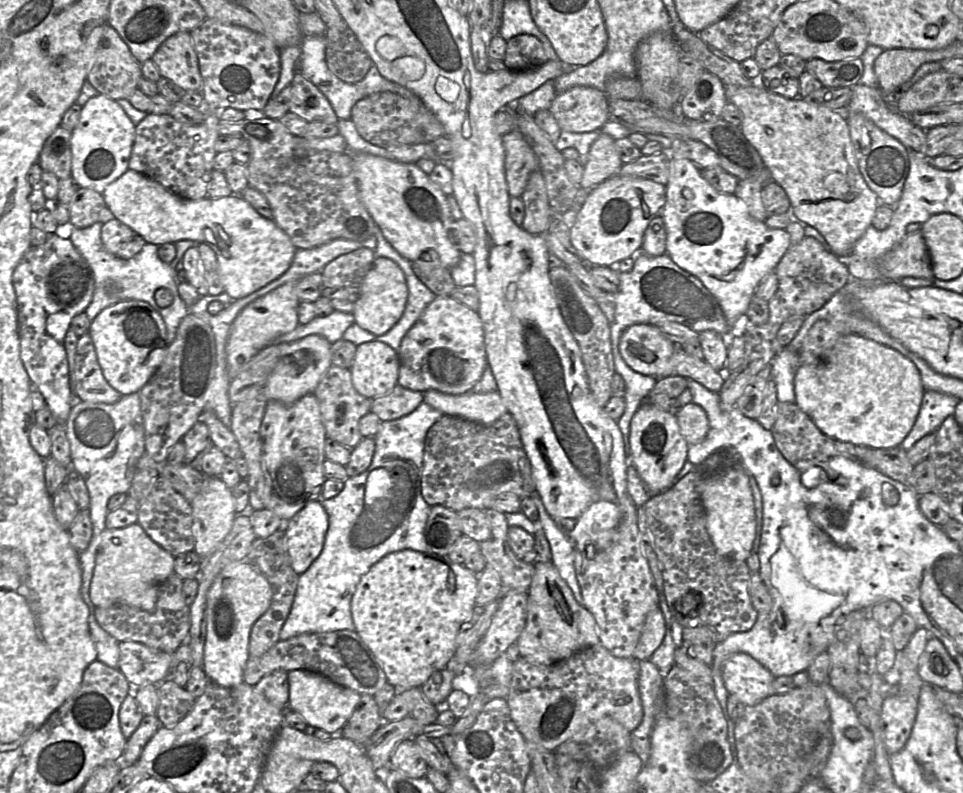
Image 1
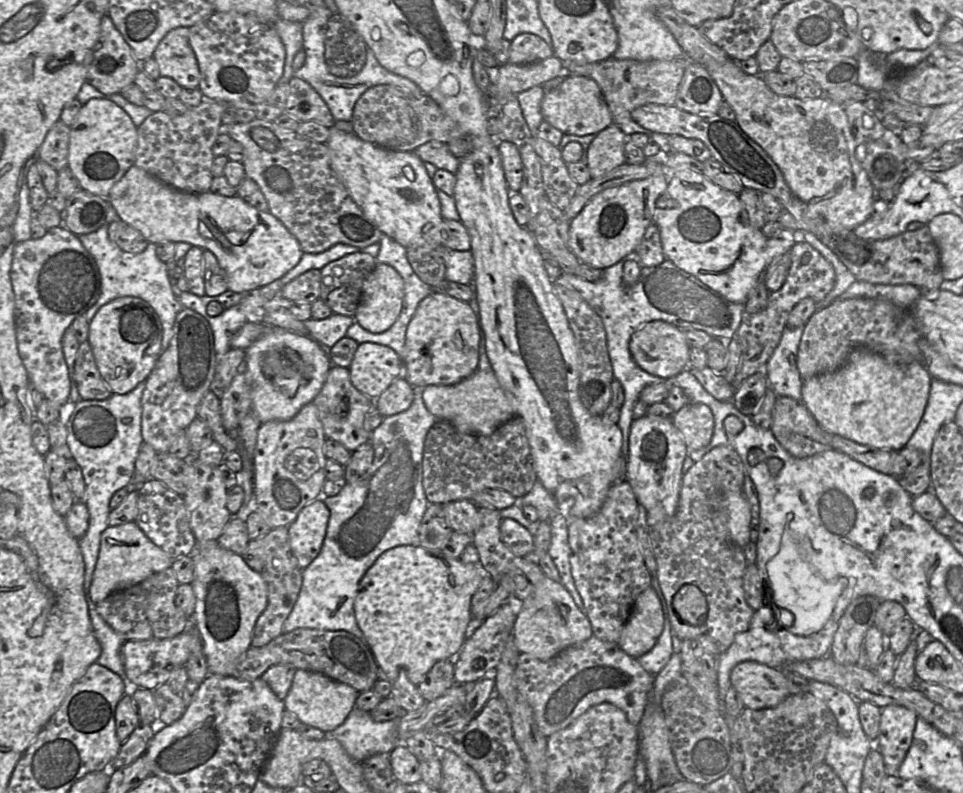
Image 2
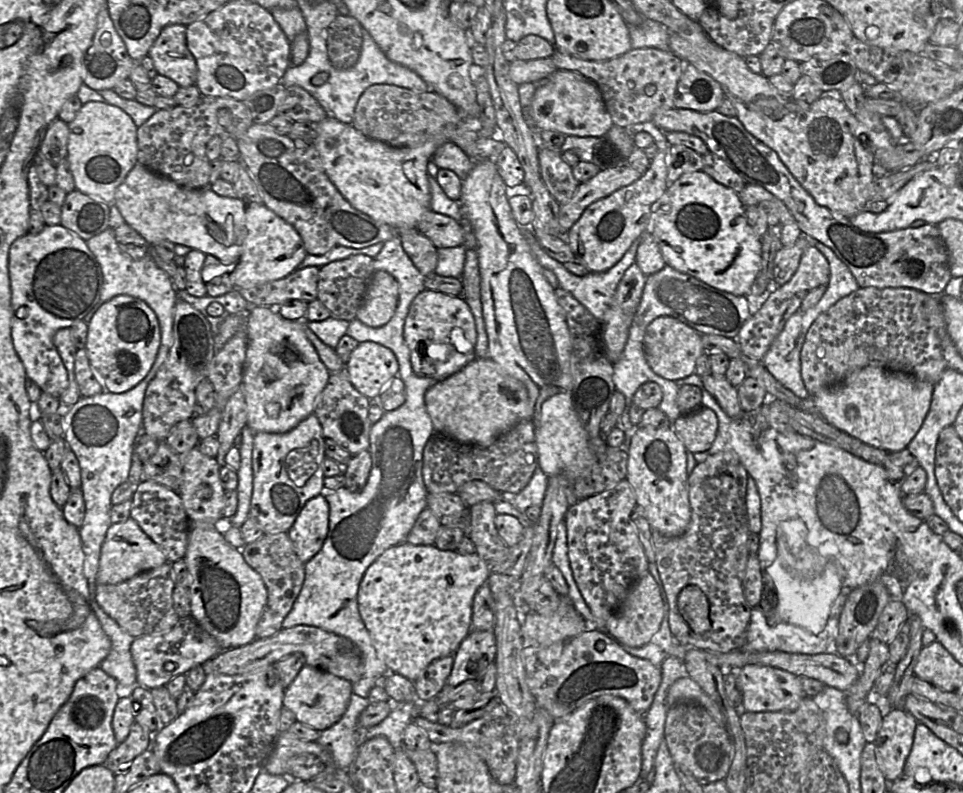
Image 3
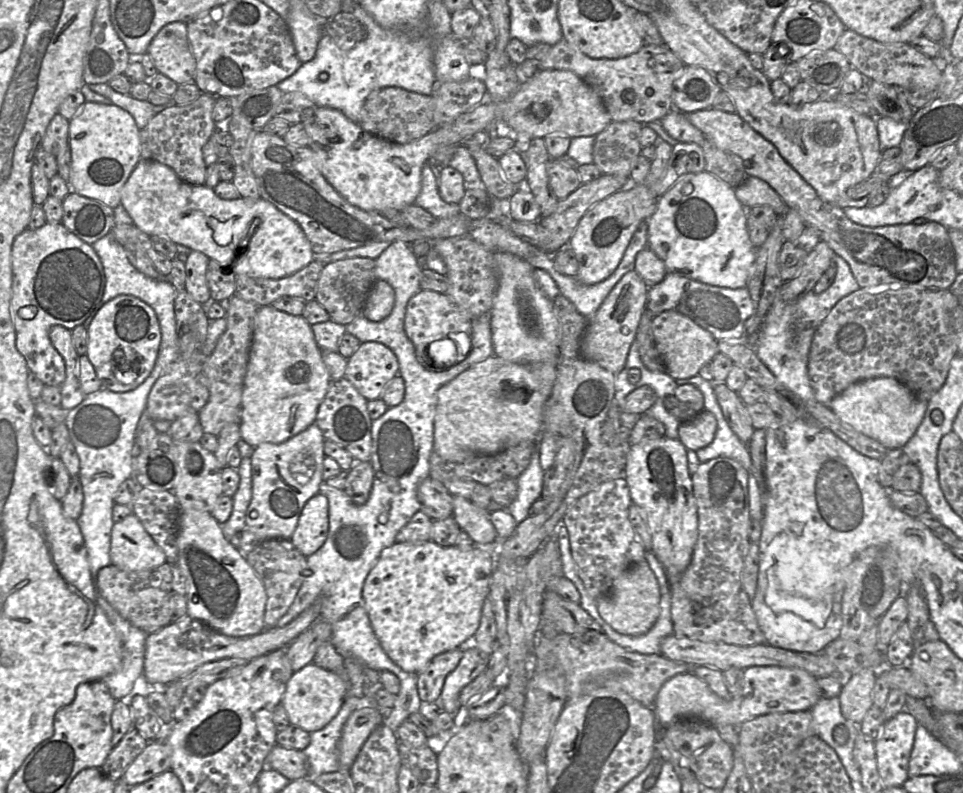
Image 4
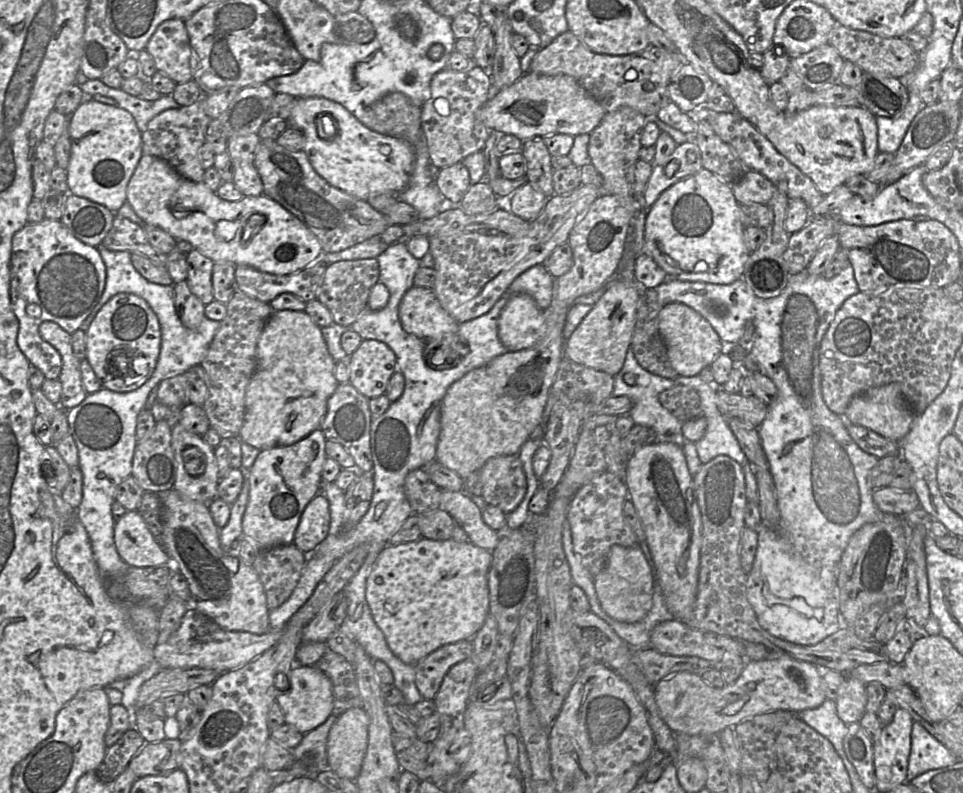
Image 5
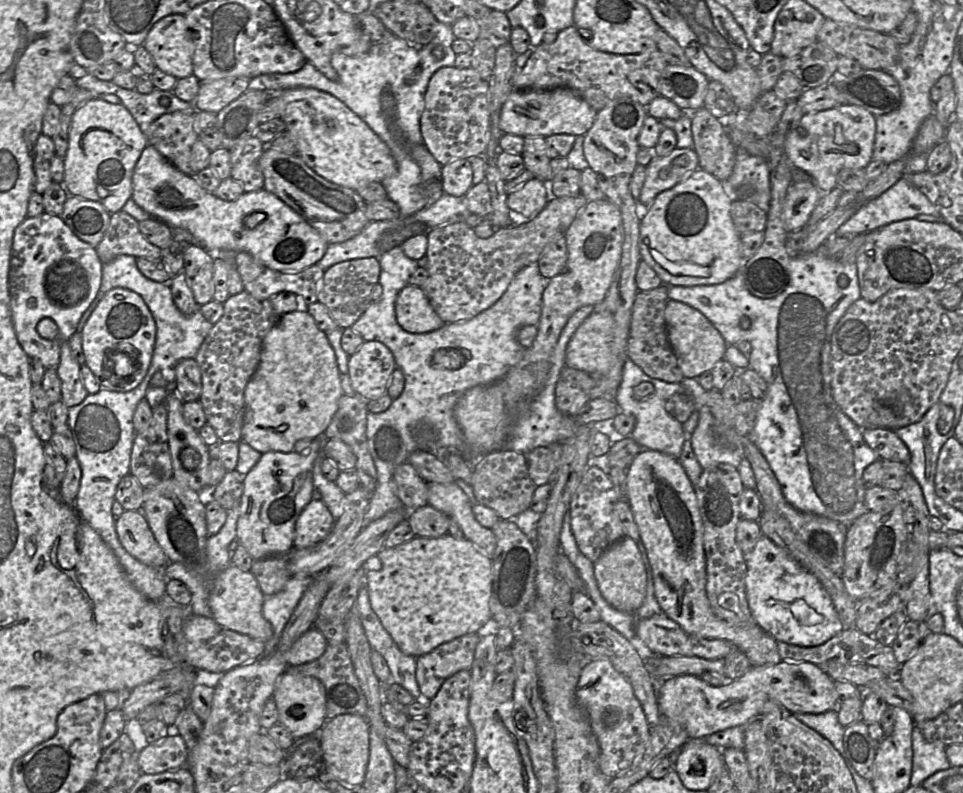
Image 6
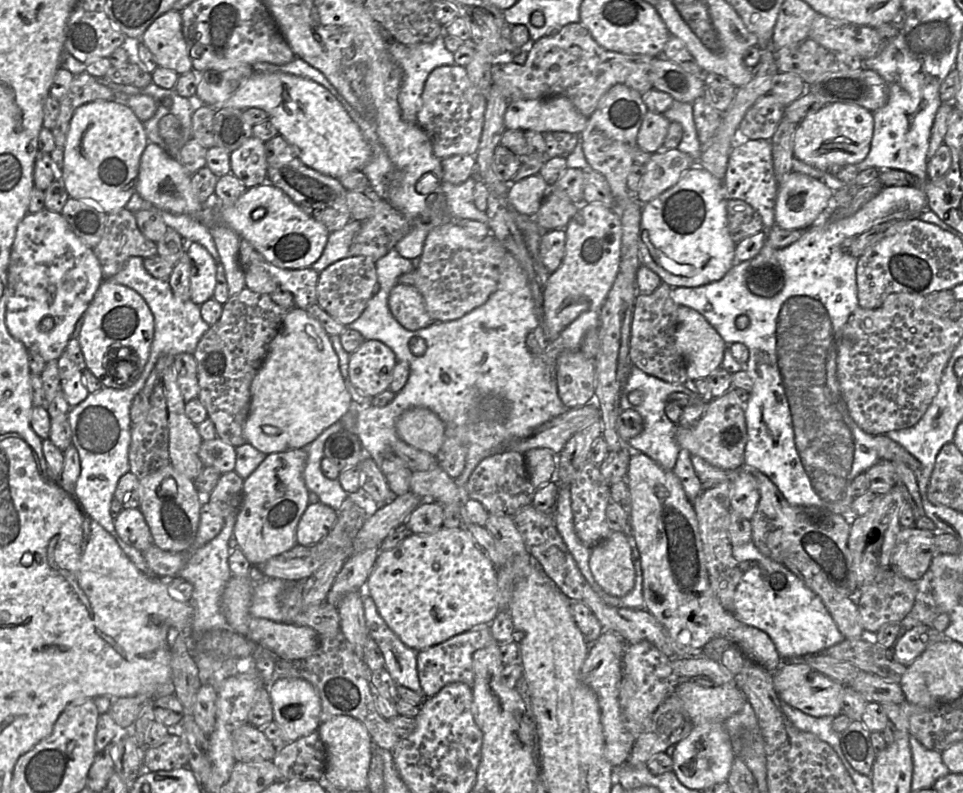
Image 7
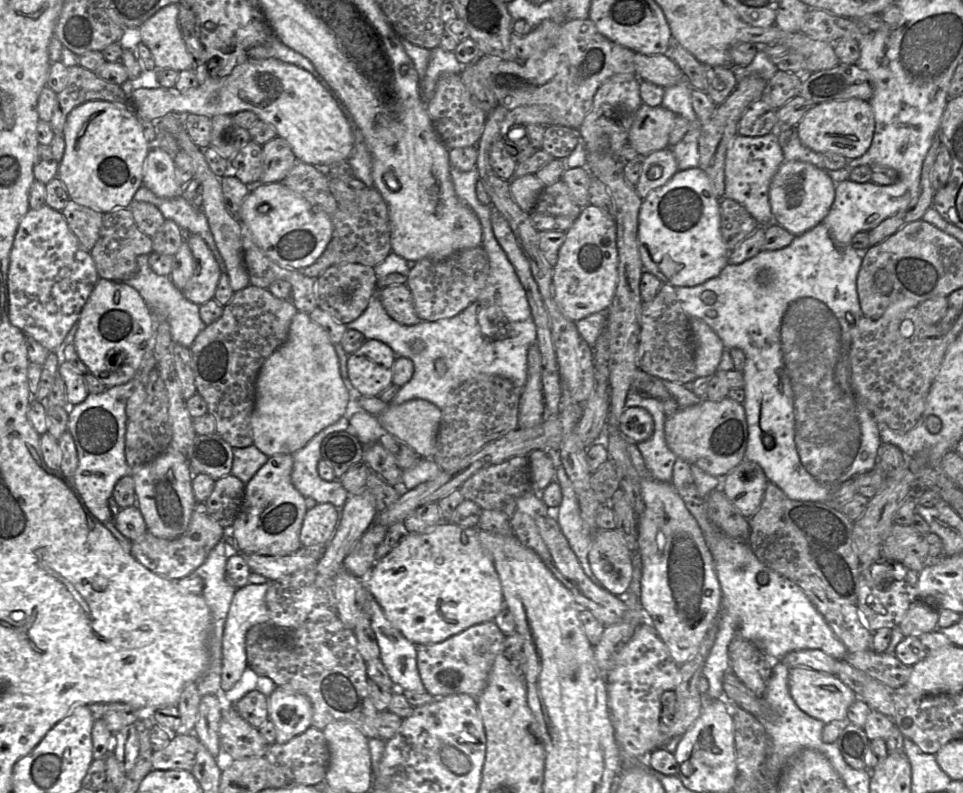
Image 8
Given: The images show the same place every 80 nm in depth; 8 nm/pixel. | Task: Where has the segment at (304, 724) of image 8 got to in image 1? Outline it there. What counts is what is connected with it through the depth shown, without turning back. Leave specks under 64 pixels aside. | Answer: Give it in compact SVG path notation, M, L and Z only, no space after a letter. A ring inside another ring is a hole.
M307 670L289 671L288 681L289 709L287 710L293 710L300 714L309 726L319 727L328 733L338 731L345 726L360 700L360 694L356 691Z

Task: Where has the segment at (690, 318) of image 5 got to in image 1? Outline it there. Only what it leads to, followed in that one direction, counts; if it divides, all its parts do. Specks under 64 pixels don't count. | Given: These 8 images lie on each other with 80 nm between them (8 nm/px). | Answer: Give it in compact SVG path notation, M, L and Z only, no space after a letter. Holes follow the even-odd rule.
M653 324L630 326L619 343L620 354L632 370L658 379L674 349L675 344Z

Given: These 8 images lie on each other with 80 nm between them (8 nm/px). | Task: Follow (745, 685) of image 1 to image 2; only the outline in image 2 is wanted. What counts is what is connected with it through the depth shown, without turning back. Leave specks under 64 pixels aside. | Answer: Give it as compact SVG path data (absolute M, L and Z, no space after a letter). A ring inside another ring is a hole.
M755 661L737 664L730 674L731 685L750 709L772 708L790 695L786 673Z

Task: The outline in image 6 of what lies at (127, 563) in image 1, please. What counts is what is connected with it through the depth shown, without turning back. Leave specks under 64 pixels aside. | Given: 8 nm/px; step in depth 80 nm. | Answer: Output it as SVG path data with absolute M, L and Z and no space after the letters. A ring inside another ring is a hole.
M124 510L115 521L115 530L122 547L141 563L156 569L168 565L169 559L141 510Z

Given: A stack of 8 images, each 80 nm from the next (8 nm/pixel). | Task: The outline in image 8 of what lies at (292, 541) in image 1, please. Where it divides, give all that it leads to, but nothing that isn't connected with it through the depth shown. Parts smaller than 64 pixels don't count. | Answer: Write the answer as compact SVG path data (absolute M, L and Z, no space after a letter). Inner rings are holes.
M317 503L305 513L300 530L303 547L327 545L337 528L340 509L331 503Z

